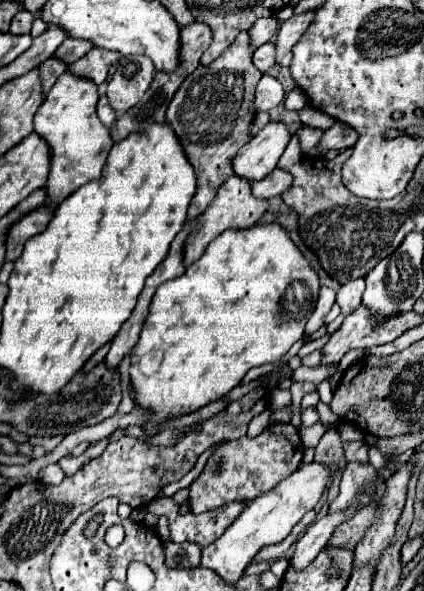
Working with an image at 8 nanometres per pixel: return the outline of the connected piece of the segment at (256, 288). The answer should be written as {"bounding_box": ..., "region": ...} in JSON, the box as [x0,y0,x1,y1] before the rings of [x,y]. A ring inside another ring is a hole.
{"bounding_box":[130,224,320,434],"region":[[[256,224],[252,228],[244,228],[244,230],[226,230],[222,232],[218,238],[214,238],[210,242],[210,246],[206,248],[206,252],[202,254],[200,260],[196,260],[192,266],[188,266],[188,270],[172,280],[172,282],[164,282],[164,286],[160,286],[160,290],[156,290],[154,298],[152,298],[152,306],[150,306],[150,314],[144,322],[144,328],[140,332],[140,340],[132,350],[132,364],[130,364],[130,380],[132,386],[136,390],[134,400],[146,408],[152,408],[154,414],[146,420],[144,428],[146,434],[154,434],[154,426],[160,424],[162,420],[170,418],[170,416],[180,416],[180,414],[188,414],[198,410],[200,406],[206,406],[218,398],[222,398],[226,392],[230,392],[234,386],[240,384],[240,380],[244,378],[244,374],[254,368],[254,366],[262,366],[262,364],[276,364],[280,362],[286,352],[292,348],[292,344],[296,340],[300,340],[304,336],[304,326],[314,310],[316,298],[318,298],[318,290],[320,290],[320,278],[318,272],[310,266],[310,262],[306,260],[306,256],[298,250],[298,246],[292,242],[288,230],[280,224]]]}

